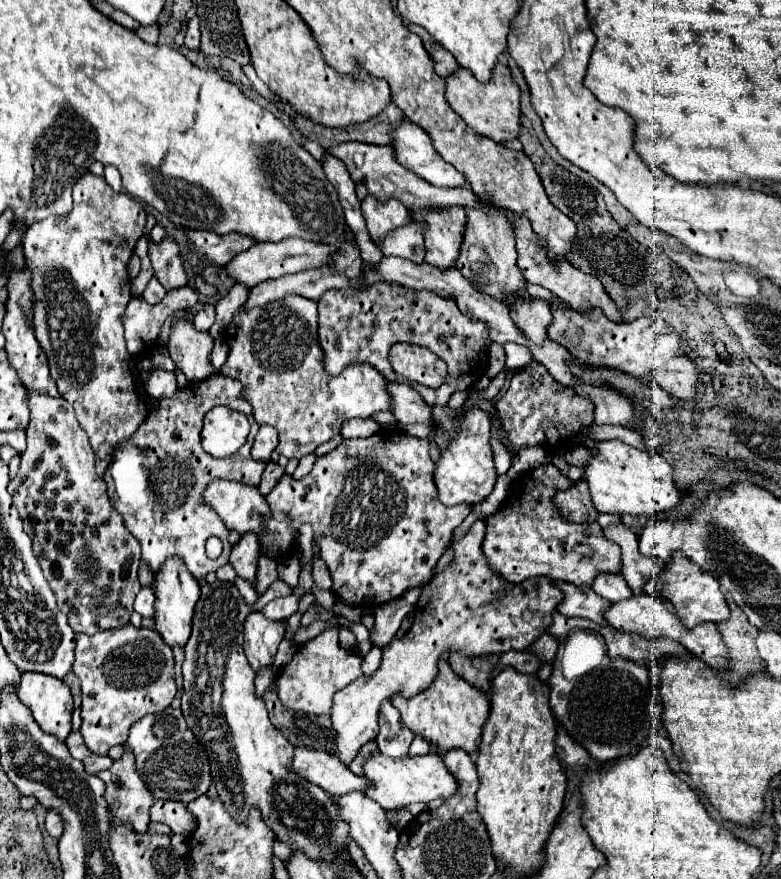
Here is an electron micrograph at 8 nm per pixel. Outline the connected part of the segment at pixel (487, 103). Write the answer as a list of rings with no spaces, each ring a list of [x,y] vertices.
[[[496,63],[490,83],[480,83],[468,69],[458,69],[450,79],[446,79],[446,101],[476,133],[490,137],[496,143],[518,139],[520,87],[514,83],[508,65]]]

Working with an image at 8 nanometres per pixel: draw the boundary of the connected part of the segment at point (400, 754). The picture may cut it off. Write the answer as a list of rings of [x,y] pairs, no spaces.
[[[384,701],[380,709],[380,733],[376,737],[380,753],[394,759],[404,759],[408,755],[412,739],[414,735],[400,725],[398,711],[390,701]]]

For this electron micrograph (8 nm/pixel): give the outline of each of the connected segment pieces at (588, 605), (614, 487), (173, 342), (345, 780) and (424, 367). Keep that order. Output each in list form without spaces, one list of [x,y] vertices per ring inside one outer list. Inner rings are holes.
[[[556,583],[564,591],[564,601],[558,605],[558,611],[564,617],[584,617],[600,625],[610,625],[604,613],[608,611],[610,603],[594,593],[590,587],[578,587],[570,583]]]
[[[602,441],[598,443],[594,449],[594,457],[590,459],[590,463],[586,465],[586,481],[590,487],[590,495],[592,495],[592,503],[600,513],[614,513],[614,515],[656,515],[656,513],[664,513],[664,511],[674,511],[682,505],[682,493],[676,487],[674,481],[674,469],[672,465],[658,453],[646,453],[640,449],[634,449],[622,441]]]
[[[176,321],[172,325],[172,335],[168,341],[170,357],[190,383],[200,383],[218,375],[210,361],[214,339],[208,333],[200,333],[192,327],[190,321]]]
[[[302,747],[294,749],[292,771],[302,775],[306,781],[322,787],[332,797],[342,797],[350,791],[366,793],[366,787],[370,787],[370,783],[366,783],[366,777],[358,777],[348,771],[348,767],[342,767],[342,761],[334,759],[334,755]]]
[[[396,343],[390,349],[389,361],[398,375],[432,389],[440,387],[448,377],[446,363],[426,347]]]

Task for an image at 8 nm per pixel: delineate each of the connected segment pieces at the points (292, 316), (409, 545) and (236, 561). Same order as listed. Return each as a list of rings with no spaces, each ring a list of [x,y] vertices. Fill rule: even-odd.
[[[288,295],[286,299],[278,299],[266,307],[256,307],[252,311],[240,309],[224,331],[224,341],[230,347],[230,355],[220,373],[242,383],[242,397],[246,397],[246,401],[252,405],[256,423],[270,425],[278,431],[280,443],[276,451],[288,459],[300,459],[306,453],[312,453],[318,445],[340,435],[342,425],[348,419],[370,419],[380,411],[392,411],[392,395],[388,391],[390,381],[374,367],[366,363],[354,363],[348,365],[338,377],[332,377],[322,369],[322,349],[316,337],[316,317],[316,301]]]
[[[384,429],[384,431],[380,431],[380,433],[376,433],[376,435],[368,437],[368,439],[344,439],[334,451],[330,451],[326,455],[320,455],[316,459],[314,469],[308,475],[304,475],[302,479],[294,479],[290,475],[284,475],[276,483],[276,487],[266,495],[270,515],[262,517],[262,547],[264,547],[264,551],[272,559],[286,559],[286,555],[296,549],[298,529],[304,523],[310,523],[312,529],[314,529],[314,541],[320,547],[320,559],[326,563],[326,567],[330,571],[330,577],[334,581],[332,593],[338,597],[338,601],[342,601],[346,605],[356,605],[356,607],[376,607],[378,605],[376,595],[396,595],[396,597],[400,597],[408,589],[430,581],[432,579],[432,569],[438,563],[438,559],[442,557],[442,553],[434,553],[434,545],[440,545],[440,549],[448,545],[448,541],[452,539],[452,531],[470,514],[471,506],[459,504],[454,505],[454,507],[446,507],[446,505],[440,503],[438,495],[434,493],[434,487],[436,487],[434,485],[434,463],[432,463],[428,451],[430,451],[430,441],[428,439],[418,439],[418,437],[406,435],[404,431],[386,431]]]
[[[244,533],[240,541],[232,547],[230,553],[230,565],[234,567],[236,575],[240,579],[250,581],[256,585],[256,571],[258,571],[258,559],[260,559],[260,545],[258,537],[254,533]]]

